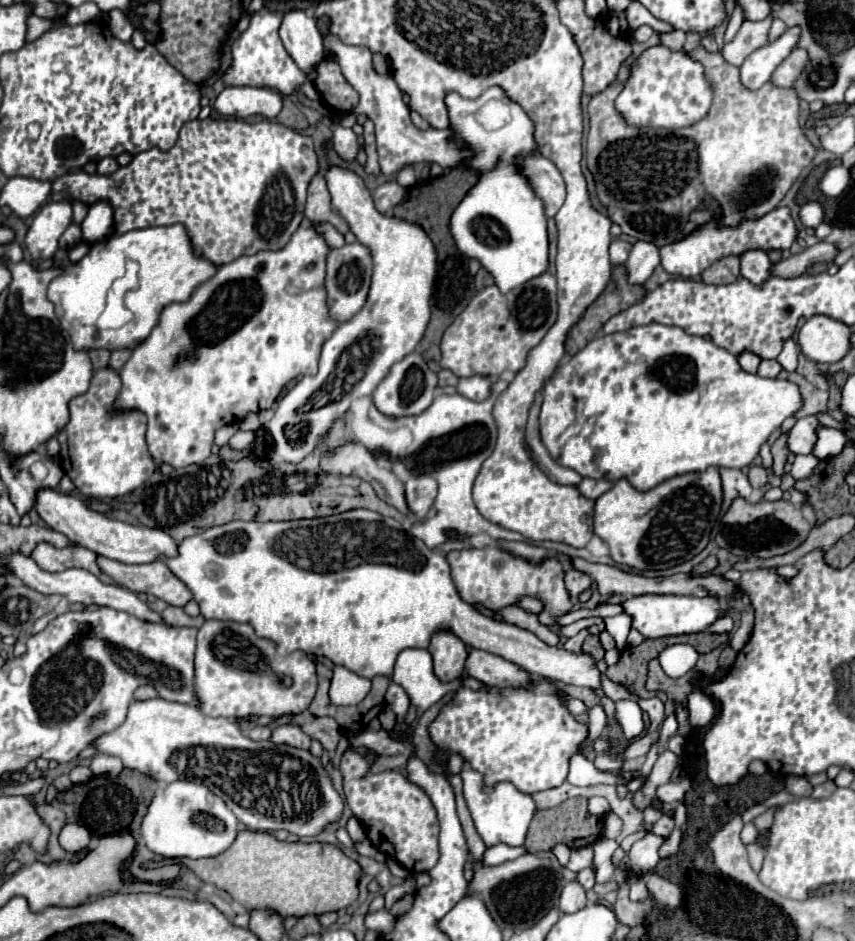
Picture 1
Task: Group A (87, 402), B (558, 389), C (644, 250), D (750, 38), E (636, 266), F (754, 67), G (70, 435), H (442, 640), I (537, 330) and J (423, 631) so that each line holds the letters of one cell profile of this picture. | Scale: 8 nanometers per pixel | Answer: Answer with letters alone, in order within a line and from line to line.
A G
B
C E
D
F
H
I
J

